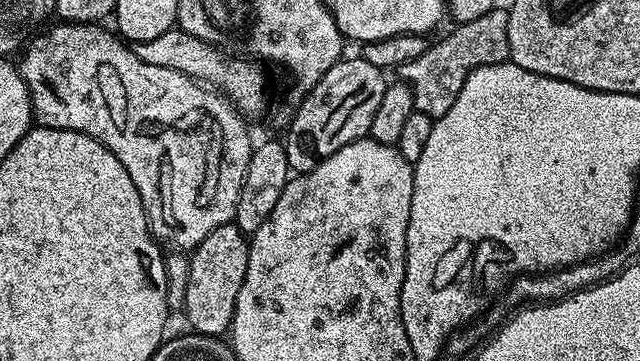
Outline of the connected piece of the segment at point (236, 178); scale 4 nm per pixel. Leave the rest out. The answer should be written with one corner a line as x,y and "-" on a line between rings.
60,22
55,25
50,27
45,34
37,33
27,43
26,49
23,51
23,54
25,53
24,59
18,62
20,75
23,76
28,91
32,93
35,121
39,125
49,126
55,130
82,132
101,142
110,152
114,152
114,156
118,156
118,160
122,160
122,168
126,168
126,172
130,172
130,180
134,180
134,188
138,188
138,196
142,196
142,204
148,214
153,235
161,243
169,242
168,246
177,251
191,252
195,250
199,242
206,240
206,236
210,236
210,232
214,232
214,228
235,219
238,196
242,192
242,180
246,180
246,168
250,168
250,156
254,149
254,141
252,142
251,136
248,135
249,123
244,115
236,111
235,106
221,97
215,89
197,82
195,78
174,68
158,68
158,64
146,64
146,60
138,60
135,49
125,45
111,29
109,29
110,31
103,30
105,28
103,25
90,22

